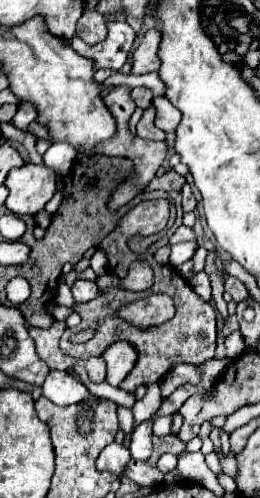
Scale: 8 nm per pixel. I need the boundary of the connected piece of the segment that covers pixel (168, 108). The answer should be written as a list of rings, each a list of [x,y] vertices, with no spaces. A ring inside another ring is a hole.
[[[154,96],[152,106],[156,110],[156,122],[154,124],[160,126],[160,130],[164,130],[166,134],[174,134],[176,126],[180,124],[180,112],[164,96]]]

